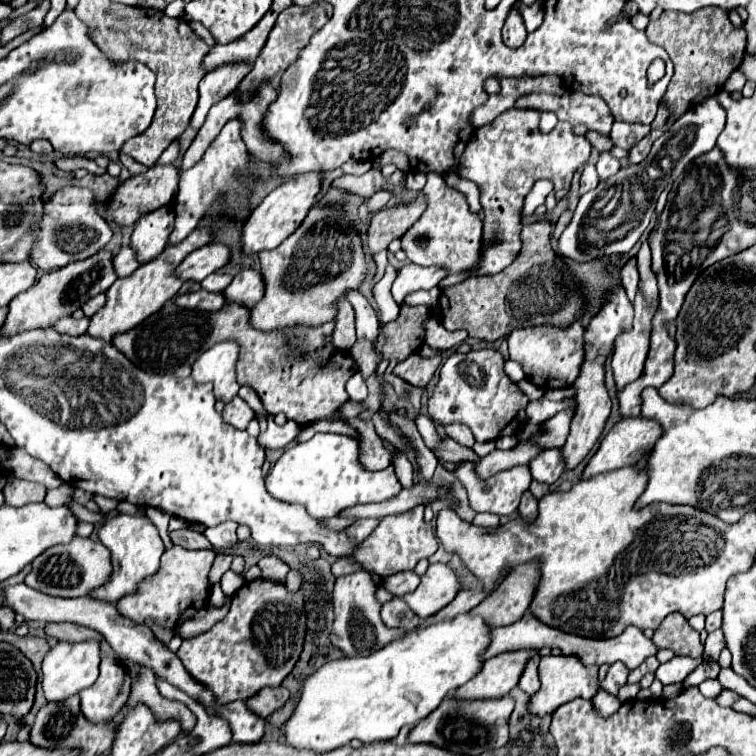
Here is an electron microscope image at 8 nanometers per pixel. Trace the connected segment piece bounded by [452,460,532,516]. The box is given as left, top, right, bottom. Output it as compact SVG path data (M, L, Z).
M462 460L456 464L456 468L452 470L452 474L464 484L466 492L468 492L468 500L470 500L470 506L476 510L476 512L490 512L490 514L498 514L498 516L508 516L512 512L516 512L518 504L520 504L520 496L522 492L528 490L530 486L530 480L532 480L532 474L530 474L530 468L528 466L516 466L516 468L510 468L510 470L504 470L500 474L494 474L492 478L484 480L476 474L474 470L474 464L468 462L468 460Z

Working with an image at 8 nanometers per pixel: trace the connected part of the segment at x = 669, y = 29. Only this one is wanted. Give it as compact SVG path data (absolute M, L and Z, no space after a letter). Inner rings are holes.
M708 6L692 14L662 12L658 20L648 24L646 36L650 42L664 42L664 50L668 50L668 56L674 62L674 76L662 96L662 104L670 112L668 122L674 122L700 100L720 92L728 76L736 70L736 52L740 64L746 48L744 28L732 26L728 12L716 10L716 6Z

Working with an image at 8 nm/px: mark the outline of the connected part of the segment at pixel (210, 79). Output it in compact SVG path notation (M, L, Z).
M226 64L220 66L212 72L208 72L202 82L200 82L200 98L198 98L198 106L192 114L190 120L190 128L192 130L200 130L200 126L204 124L204 118L208 114L208 110L212 108L212 104L220 102L224 96L232 94L234 88L238 86L238 82L252 70L250 64Z

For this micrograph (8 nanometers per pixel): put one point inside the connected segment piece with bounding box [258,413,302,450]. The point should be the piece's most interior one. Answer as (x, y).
(275, 436)

